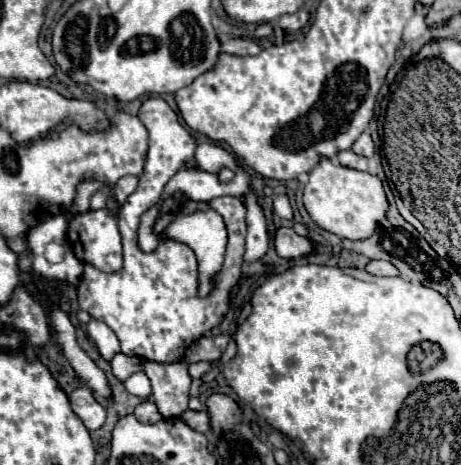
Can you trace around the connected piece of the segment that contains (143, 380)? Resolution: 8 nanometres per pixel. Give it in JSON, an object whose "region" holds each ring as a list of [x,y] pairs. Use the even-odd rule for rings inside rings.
{"region":[[[145,373],[131,375],[123,385],[131,395],[137,395],[137,397],[143,397],[143,399],[147,399],[151,395],[151,383],[149,383],[149,377]]]}

